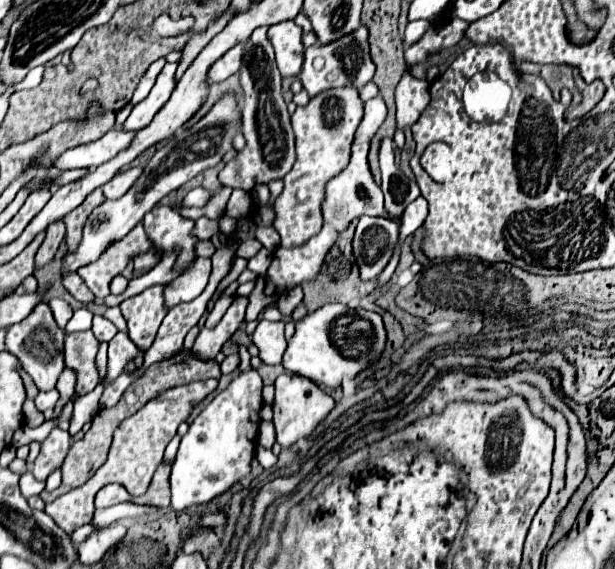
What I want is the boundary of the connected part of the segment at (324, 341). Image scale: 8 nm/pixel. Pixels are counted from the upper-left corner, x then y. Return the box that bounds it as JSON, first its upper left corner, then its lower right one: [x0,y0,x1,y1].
[283,303,387,389]

